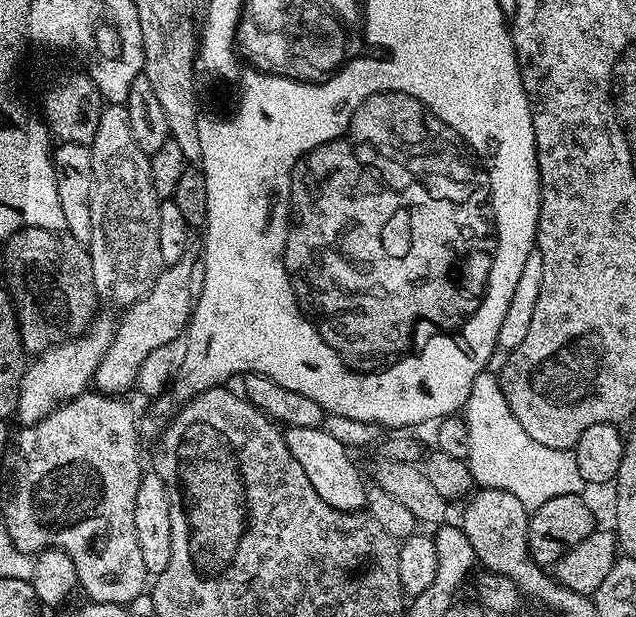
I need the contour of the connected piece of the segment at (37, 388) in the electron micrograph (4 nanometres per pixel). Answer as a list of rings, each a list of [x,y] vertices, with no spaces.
[[[96,316],[91,323],[91,328],[82,337],[74,337],[64,345],[55,345],[51,349],[46,349],[28,364],[25,375],[21,379],[17,414],[20,426],[36,425],[53,410],[58,409],[64,401],[73,400],[94,382],[98,364],[113,343],[116,326],[116,318]]]

